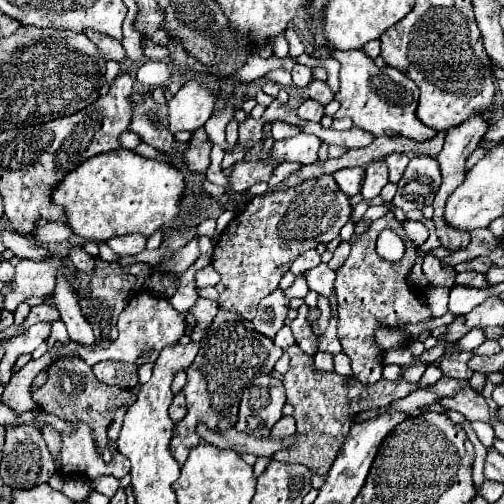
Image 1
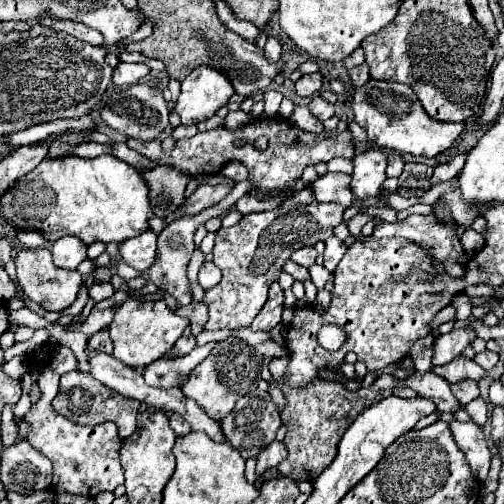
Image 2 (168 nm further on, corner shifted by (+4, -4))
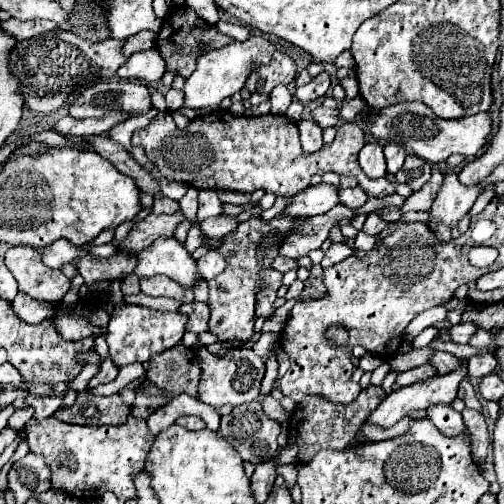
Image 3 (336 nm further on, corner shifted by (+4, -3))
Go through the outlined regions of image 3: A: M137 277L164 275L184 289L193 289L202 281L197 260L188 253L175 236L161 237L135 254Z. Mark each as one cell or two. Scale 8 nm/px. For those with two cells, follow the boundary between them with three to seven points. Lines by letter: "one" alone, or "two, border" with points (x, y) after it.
A: one

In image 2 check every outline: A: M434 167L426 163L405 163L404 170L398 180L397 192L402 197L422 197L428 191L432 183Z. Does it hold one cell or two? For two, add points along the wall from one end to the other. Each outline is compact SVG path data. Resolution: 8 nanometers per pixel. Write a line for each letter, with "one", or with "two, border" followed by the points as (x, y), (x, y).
A: one

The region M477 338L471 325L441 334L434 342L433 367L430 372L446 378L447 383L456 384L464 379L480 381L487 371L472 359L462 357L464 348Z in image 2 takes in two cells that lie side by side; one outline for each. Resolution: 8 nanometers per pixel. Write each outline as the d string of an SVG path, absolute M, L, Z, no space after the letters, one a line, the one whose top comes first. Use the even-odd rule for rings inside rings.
M471 325L455 328L449 333L441 334L441 337L434 342L433 366L450 363L451 360L462 354L470 341L474 341L476 338L477 334L475 334Z
M462 354L450 363L441 366L433 366L430 372L439 377L446 378L447 383L456 384L464 379L480 381L487 374L487 371L480 367L472 359L462 357Z

